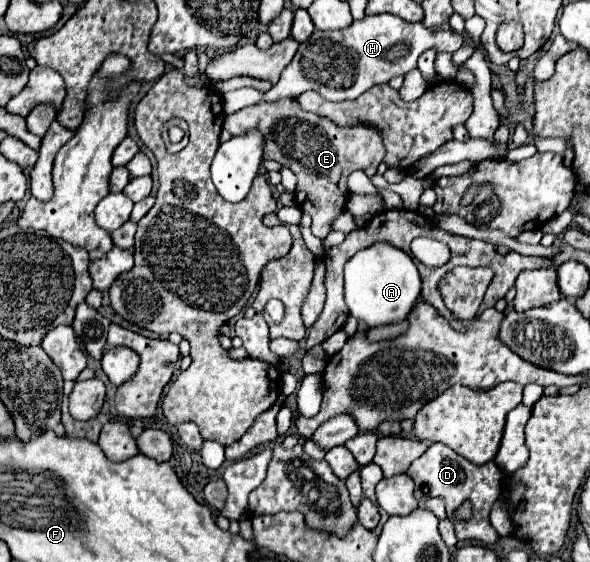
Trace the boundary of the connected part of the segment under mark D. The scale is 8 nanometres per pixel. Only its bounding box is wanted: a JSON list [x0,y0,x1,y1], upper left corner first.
[406,444,504,546]

